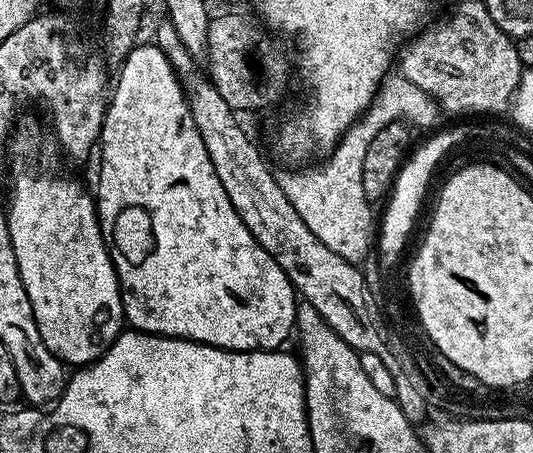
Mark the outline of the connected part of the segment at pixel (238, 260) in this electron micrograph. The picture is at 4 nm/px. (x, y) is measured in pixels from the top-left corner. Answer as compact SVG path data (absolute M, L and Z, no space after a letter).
M155 42L137 43L134 50L130 50L130 54L126 58L126 62L118 69L117 78L114 80L114 87L110 92L108 109L104 115L104 125L100 131L100 139L98 141L98 156L100 152L100 177L96 180L96 188L94 187L94 199L96 202L96 214L100 218L100 232L104 235L104 242L108 246L108 252L112 256L112 265L116 271L116 277L120 279L120 297L124 303L125 321L135 331L146 332L149 336L169 336L170 338L178 338L179 340L193 340L199 344L209 344L215 348L222 350L230 350L231 352L275 352L283 349L284 344L288 340L288 335L293 335L296 326L296 309L298 307L298 293L293 288L290 278L286 278L286 274L282 270L282 266L278 266L278 262L274 262L274 258L270 258L270 254L263 248L254 238L254 234L250 234L250 230L246 226L246 222L242 222L242 218L238 218L238 210L234 210L234 206L230 206L230 198L226 198L226 190L222 190L222 182L218 182L218 174L214 174L214 162L210 162L210 154L206 154L206 142L202 142L202 134L198 134L198 126L194 126L194 118L190 114L190 106L188 100L184 97L184 87L180 85L180 79L176 77L176 71L170 66L170 62L166 58L166 54L162 54L162 50Z

